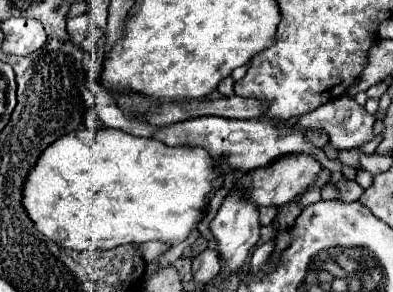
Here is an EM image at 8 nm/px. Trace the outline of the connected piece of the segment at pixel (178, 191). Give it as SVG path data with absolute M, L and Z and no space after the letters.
M82 128L58 138L40 156L24 184L24 208L36 228L56 244L70 250L110 250L122 244L162 242L178 246L200 222L200 212L210 204L214 180L218 178L214 160L202 148L166 146L156 138L140 138L122 130Z

